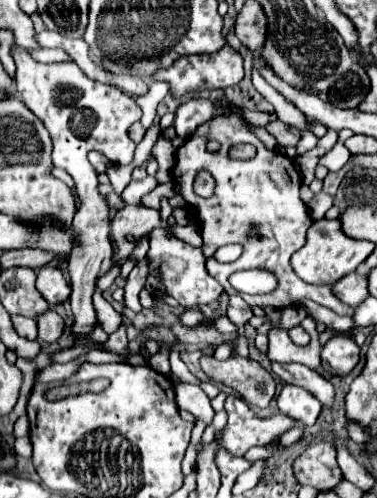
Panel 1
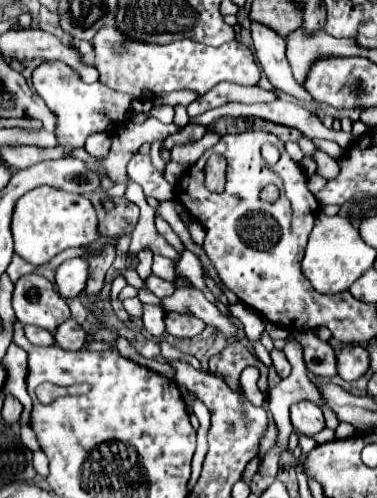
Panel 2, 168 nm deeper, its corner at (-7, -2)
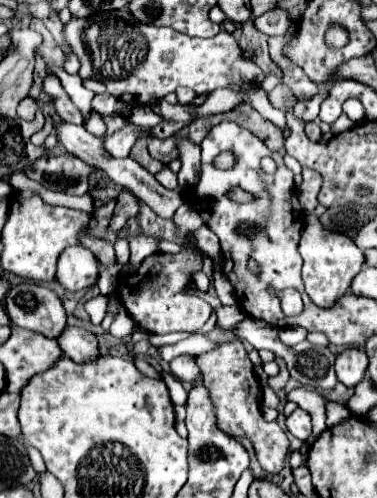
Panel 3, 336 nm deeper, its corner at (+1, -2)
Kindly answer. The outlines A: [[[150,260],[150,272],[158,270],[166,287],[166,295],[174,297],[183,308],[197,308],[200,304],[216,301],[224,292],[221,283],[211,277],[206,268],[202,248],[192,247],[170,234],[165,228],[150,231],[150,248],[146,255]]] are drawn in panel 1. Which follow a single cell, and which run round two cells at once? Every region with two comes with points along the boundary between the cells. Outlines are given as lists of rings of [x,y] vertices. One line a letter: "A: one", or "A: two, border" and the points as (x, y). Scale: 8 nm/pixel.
A: one

